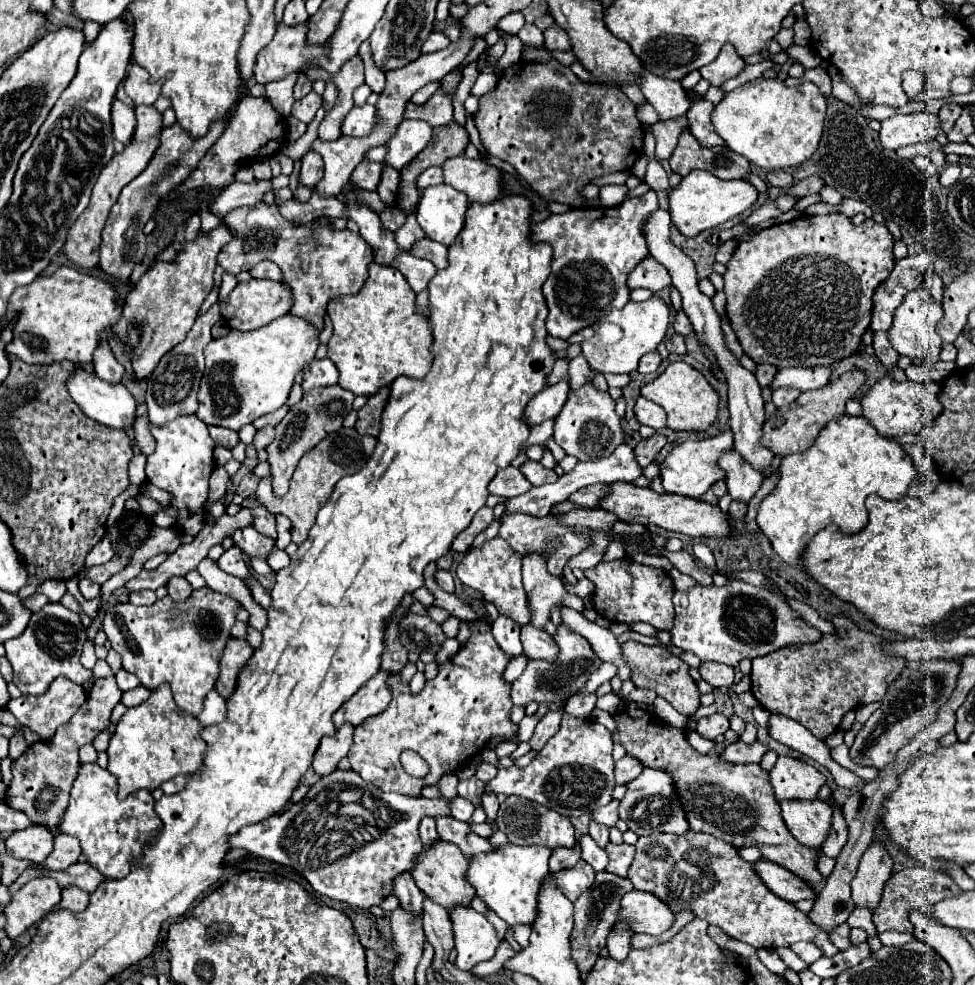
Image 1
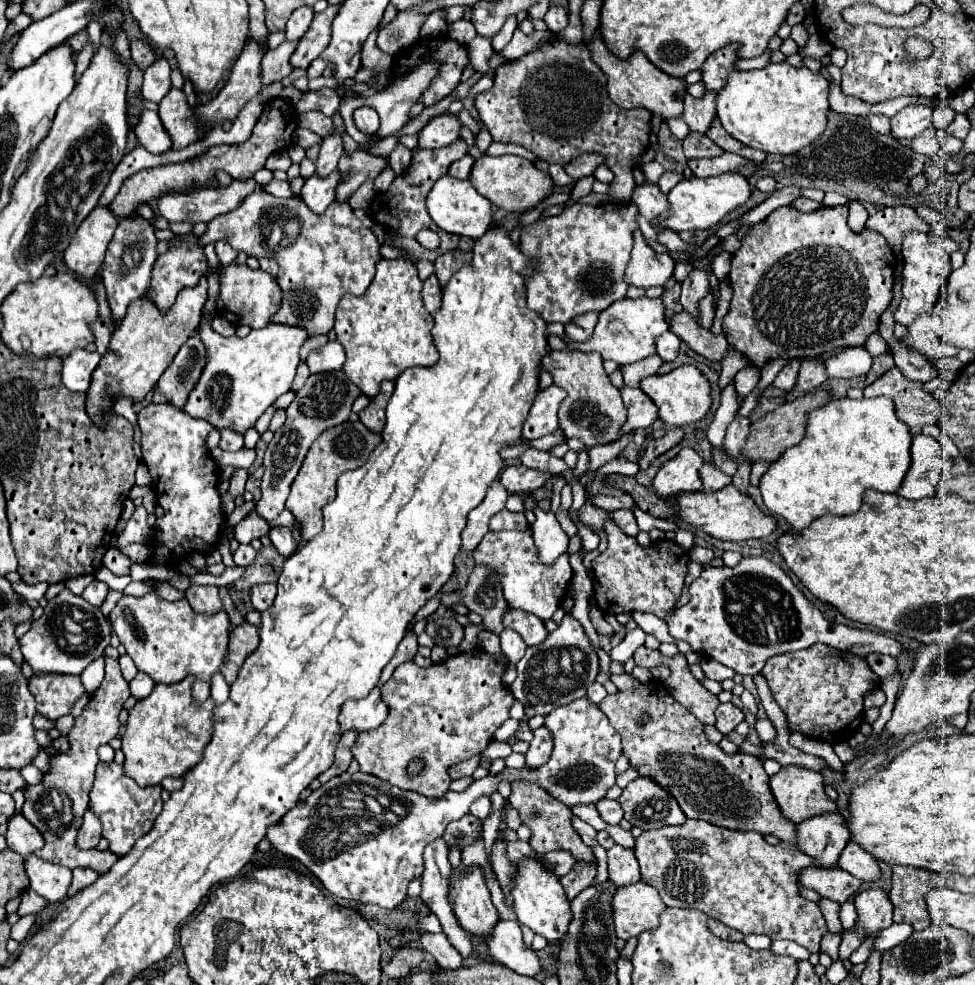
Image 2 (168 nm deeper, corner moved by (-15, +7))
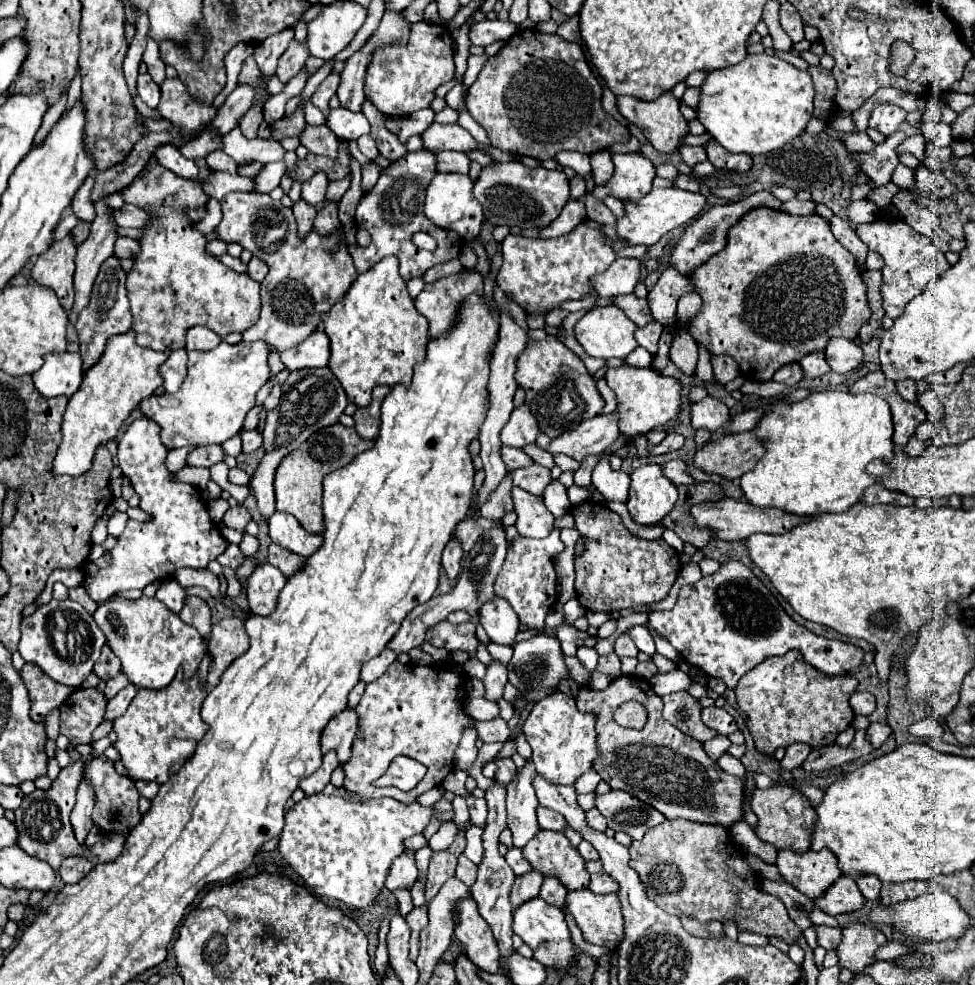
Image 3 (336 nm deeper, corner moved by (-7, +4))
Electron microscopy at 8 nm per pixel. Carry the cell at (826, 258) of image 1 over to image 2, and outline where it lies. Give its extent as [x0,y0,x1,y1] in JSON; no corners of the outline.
[723,205,895,369]

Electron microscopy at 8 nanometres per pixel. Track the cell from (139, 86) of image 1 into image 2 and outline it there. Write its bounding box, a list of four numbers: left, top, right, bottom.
[143,57,171,103]

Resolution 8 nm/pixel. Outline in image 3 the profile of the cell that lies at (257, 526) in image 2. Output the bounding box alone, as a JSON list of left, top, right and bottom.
[223,504,251,530]

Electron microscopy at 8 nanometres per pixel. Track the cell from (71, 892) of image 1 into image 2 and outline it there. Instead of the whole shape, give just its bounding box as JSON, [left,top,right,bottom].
[69,869,99,897]

